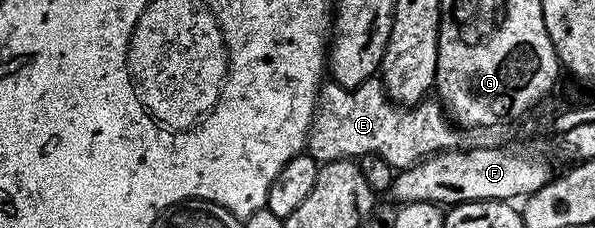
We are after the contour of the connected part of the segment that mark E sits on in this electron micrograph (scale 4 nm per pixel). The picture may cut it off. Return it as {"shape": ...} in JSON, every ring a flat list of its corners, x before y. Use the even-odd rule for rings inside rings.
{"shape":[[377,77,353,88,341,86,333,80,323,81,318,91,318,106,306,137,305,153,311,154,320,164,359,160,365,154,380,154,388,165,399,172,443,150,499,145,497,129,489,126,459,128,441,101,430,101,423,100,416,106,392,102,389,92]]}

